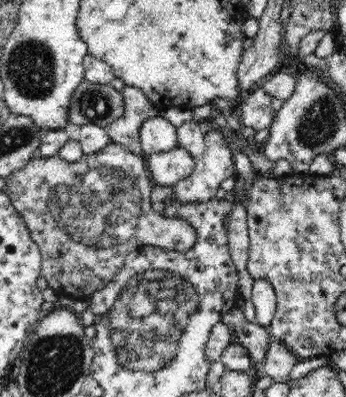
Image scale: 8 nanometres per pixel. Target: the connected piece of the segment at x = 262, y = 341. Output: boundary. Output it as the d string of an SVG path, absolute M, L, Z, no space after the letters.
M237 306L223 315L222 323L231 326L235 342L243 345L248 350L255 367L263 363L271 342L271 336L265 327L256 322L248 322L245 319L244 311Z

